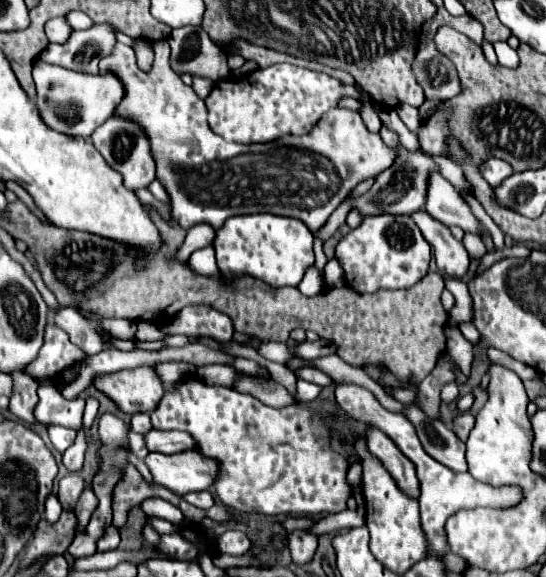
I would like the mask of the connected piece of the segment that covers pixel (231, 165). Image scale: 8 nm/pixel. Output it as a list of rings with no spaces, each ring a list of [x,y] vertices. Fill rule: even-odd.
[[[167,40],[155,42],[155,64],[153,64],[153,70],[151,70],[151,72],[141,72],[141,70],[137,68],[133,48],[125,46],[125,44],[117,44],[115,50],[113,50],[113,54],[111,54],[109,58],[103,58],[103,60],[101,60],[99,68],[101,68],[101,70],[111,70],[111,72],[115,72],[115,74],[123,80],[123,84],[125,84],[125,98],[121,100],[117,112],[119,112],[123,118],[135,120],[137,124],[141,124],[141,126],[147,130],[147,136],[149,136],[151,148],[153,148],[153,156],[155,156],[155,162],[157,162],[157,178],[163,182],[163,186],[167,188],[167,192],[169,192],[169,196],[171,196],[171,216],[173,216],[185,230],[191,228],[191,226],[195,226],[195,224],[199,224],[199,222],[207,222],[207,224],[215,226],[215,230],[217,230],[217,228],[223,226],[223,222],[225,222],[227,218],[231,218],[231,216],[237,216],[237,214],[269,212],[269,214],[279,214],[279,216],[287,216],[287,214],[315,214],[315,216],[291,216],[291,218],[303,220],[303,222],[309,226],[309,230],[315,232],[315,230],[319,230],[319,228],[327,222],[327,218],[331,216],[331,212],[343,202],[343,196],[347,196],[359,182],[363,182],[363,180],[367,180],[367,178],[373,178],[373,176],[381,174],[385,168],[389,168],[389,166],[395,162],[395,156],[397,156],[395,150],[391,150],[389,146],[385,146],[385,142],[381,140],[379,134],[373,134],[373,132],[367,130],[367,126],[363,124],[361,114],[357,114],[357,112],[353,112],[353,110],[345,110],[345,108],[333,108],[333,110],[329,110],[329,112],[321,118],[321,122],[315,126],[315,130],[311,130],[307,136],[285,136],[285,138],[279,138],[279,140],[269,142],[269,144],[249,144],[249,146],[235,144],[235,142],[227,142],[227,140],[215,136],[213,130],[209,128],[209,122],[207,122],[207,106],[205,106],[205,102],[193,92],[191,86],[185,86],[185,84],[181,82],[181,78],[171,70],[171,66],[169,66],[169,46],[167,46]]]

